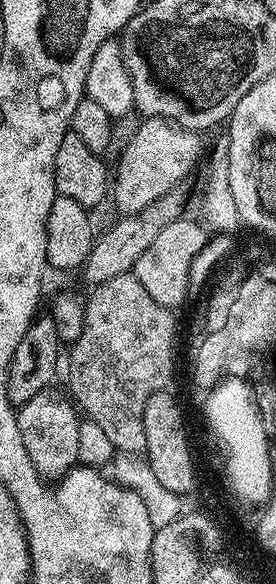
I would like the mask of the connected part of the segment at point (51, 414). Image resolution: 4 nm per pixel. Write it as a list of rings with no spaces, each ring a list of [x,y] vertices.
[[[55,387],[43,388],[30,402],[19,405],[16,421],[22,434],[22,446],[30,454],[34,470],[46,482],[61,480],[70,469],[77,467],[79,450],[79,426],[82,421],[77,405],[63,391],[55,392]]]

